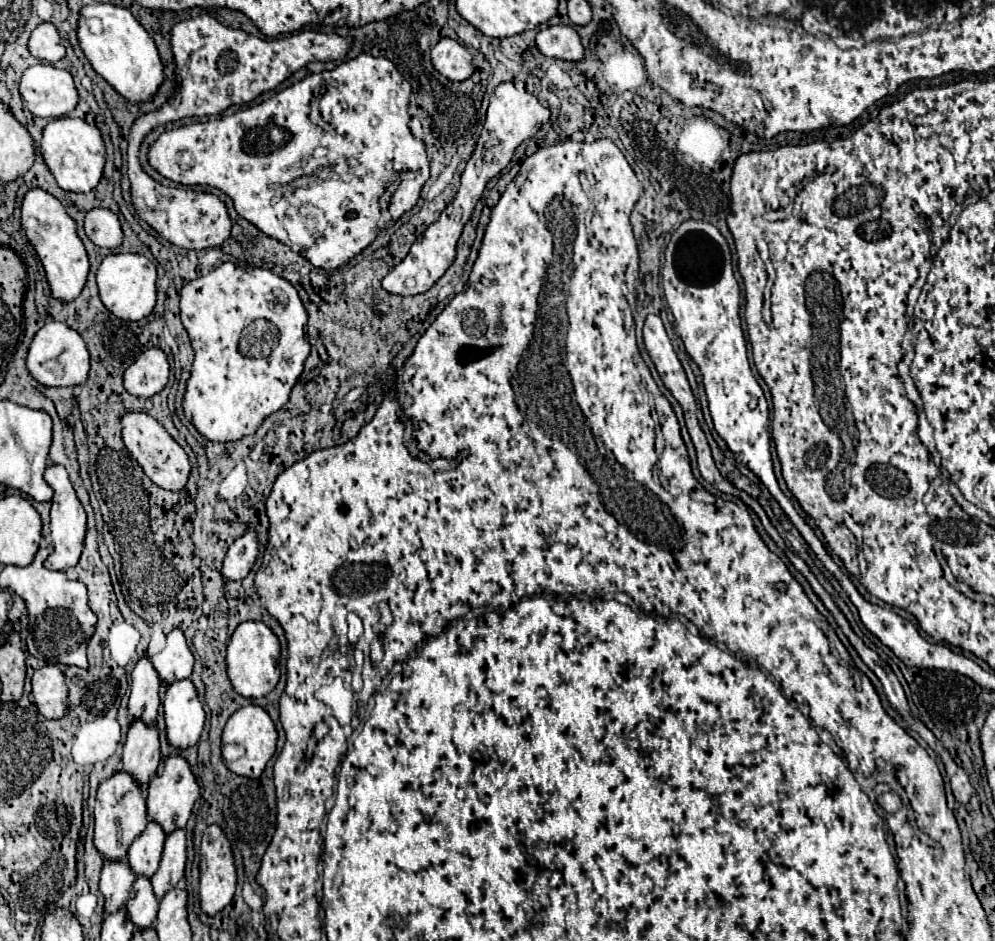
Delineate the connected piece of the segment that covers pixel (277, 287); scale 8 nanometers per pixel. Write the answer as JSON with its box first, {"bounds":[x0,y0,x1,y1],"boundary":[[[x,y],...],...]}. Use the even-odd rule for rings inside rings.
{"bounds":[180,262,310,442],"boundary":[[[224,262],[206,276],[196,278],[182,288],[180,318],[184,328],[188,330],[196,354],[192,374],[186,384],[184,412],[192,416],[192,424],[198,428],[198,432],[212,442],[240,440],[248,434],[254,434],[266,416],[278,412],[288,402],[290,390],[298,382],[304,370],[304,362],[310,354],[310,340],[306,334],[308,312],[296,288],[288,280],[272,274],[270,270],[242,270],[232,262]]]}

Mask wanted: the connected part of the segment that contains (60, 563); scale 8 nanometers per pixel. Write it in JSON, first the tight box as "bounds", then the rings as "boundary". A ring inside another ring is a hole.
{"bounds":[44,464,86,570],"boundary":[[[54,464],[46,468],[44,480],[54,488],[54,498],[52,498],[52,512],[50,512],[50,530],[52,530],[52,542],[54,542],[54,552],[48,556],[44,562],[46,568],[50,570],[66,570],[70,566],[78,564],[78,558],[84,548],[84,536],[86,536],[86,512],[76,496],[76,490],[68,478],[66,468],[60,464]]]}

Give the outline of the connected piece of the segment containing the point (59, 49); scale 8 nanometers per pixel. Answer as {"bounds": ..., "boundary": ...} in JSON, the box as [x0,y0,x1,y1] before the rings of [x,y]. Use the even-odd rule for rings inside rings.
{"bounds":[28,22,66,62],"boundary":[[[42,22],[40,26],[34,28],[28,48],[30,48],[32,56],[46,60],[46,62],[58,62],[66,54],[64,40],[60,38],[60,34],[52,22]]]}

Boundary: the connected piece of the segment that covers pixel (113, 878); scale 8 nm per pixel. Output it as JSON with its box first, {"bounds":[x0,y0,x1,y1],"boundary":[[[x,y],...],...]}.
{"bounds":[100,860,136,914],"boundary":[[[106,860],[100,876],[100,892],[104,894],[104,914],[116,912],[130,894],[136,876],[126,868],[126,860]]]}

